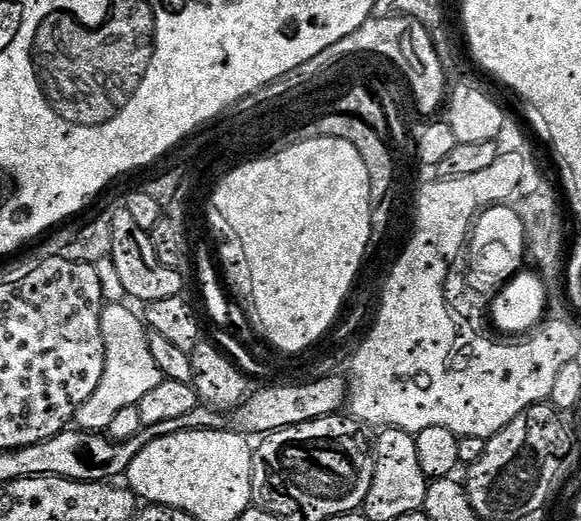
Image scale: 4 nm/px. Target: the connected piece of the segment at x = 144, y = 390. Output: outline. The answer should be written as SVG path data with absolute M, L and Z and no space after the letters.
M106 304L100 314L100 334L104 334L104 374L100 374L100 386L80 406L76 417L79 429L87 432L105 433L112 426L112 418L120 414L120 410L133 408L164 378L164 372L150 349L151 333L148 331L143 317L133 312L133 307L124 304Z

